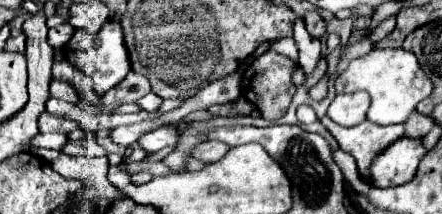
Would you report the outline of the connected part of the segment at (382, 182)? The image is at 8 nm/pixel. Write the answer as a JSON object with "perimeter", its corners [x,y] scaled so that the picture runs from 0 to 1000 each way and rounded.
{"perimeter":[[[910,640],[873,687],[855,734],[846,734],[837,771],[837,855],[851,874],[896,874],[923,855],[950,743],[964,724],[955,659],[937,659],[928,640]]]}

